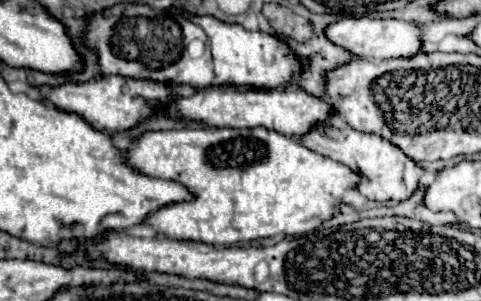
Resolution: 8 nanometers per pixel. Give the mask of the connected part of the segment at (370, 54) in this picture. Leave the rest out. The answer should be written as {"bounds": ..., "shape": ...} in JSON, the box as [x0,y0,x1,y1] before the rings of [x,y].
{"bounds":[326,18,420,60],"shape":[[[342,18],[326,28],[328,40],[332,44],[368,60],[384,60],[384,58],[398,58],[398,56],[414,56],[420,52],[420,30],[412,22],[404,20],[376,20],[376,18]]]}

